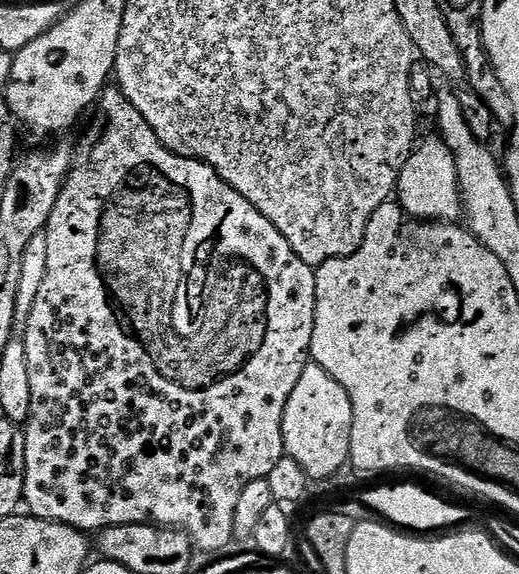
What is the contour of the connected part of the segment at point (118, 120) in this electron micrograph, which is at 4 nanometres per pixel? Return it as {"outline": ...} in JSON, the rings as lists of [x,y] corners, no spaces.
{"outline":[[[107,86],[102,89],[100,108],[106,115],[106,129],[102,137],[94,144],[87,160],[82,160],[71,167],[62,183],[60,194],[56,198],[56,206],[52,206],[52,218],[46,223],[46,269],[44,270],[44,282],[40,282],[40,294],[36,294],[36,302],[32,302],[32,310],[24,318],[26,334],[24,341],[27,350],[28,377],[31,386],[31,412],[29,419],[24,424],[26,433],[26,445],[24,446],[27,472],[24,474],[23,501],[29,515],[41,520],[54,520],[57,524],[67,524],[70,528],[77,528],[80,532],[97,534],[104,528],[120,526],[121,524],[156,524],[160,528],[176,528],[186,533],[193,542],[195,549],[202,552],[225,553],[230,543],[235,543],[234,527],[236,526],[236,502],[240,502],[240,494],[244,494],[244,486],[248,486],[257,480],[264,480],[268,474],[272,474],[272,466],[280,462],[280,458],[286,451],[284,446],[284,434],[282,423],[284,422],[284,406],[288,406],[288,398],[292,398],[292,390],[296,390],[296,382],[300,382],[300,374],[304,374],[306,365],[310,360],[310,343],[312,342],[312,330],[316,318],[316,278],[315,269],[306,264],[294,253],[292,246],[288,246],[288,238],[248,202],[228,182],[224,182],[208,166],[199,160],[190,160],[187,156],[177,156],[172,150],[168,150],[156,138],[152,126],[144,122],[140,110],[128,102],[128,98],[116,86]]]}

